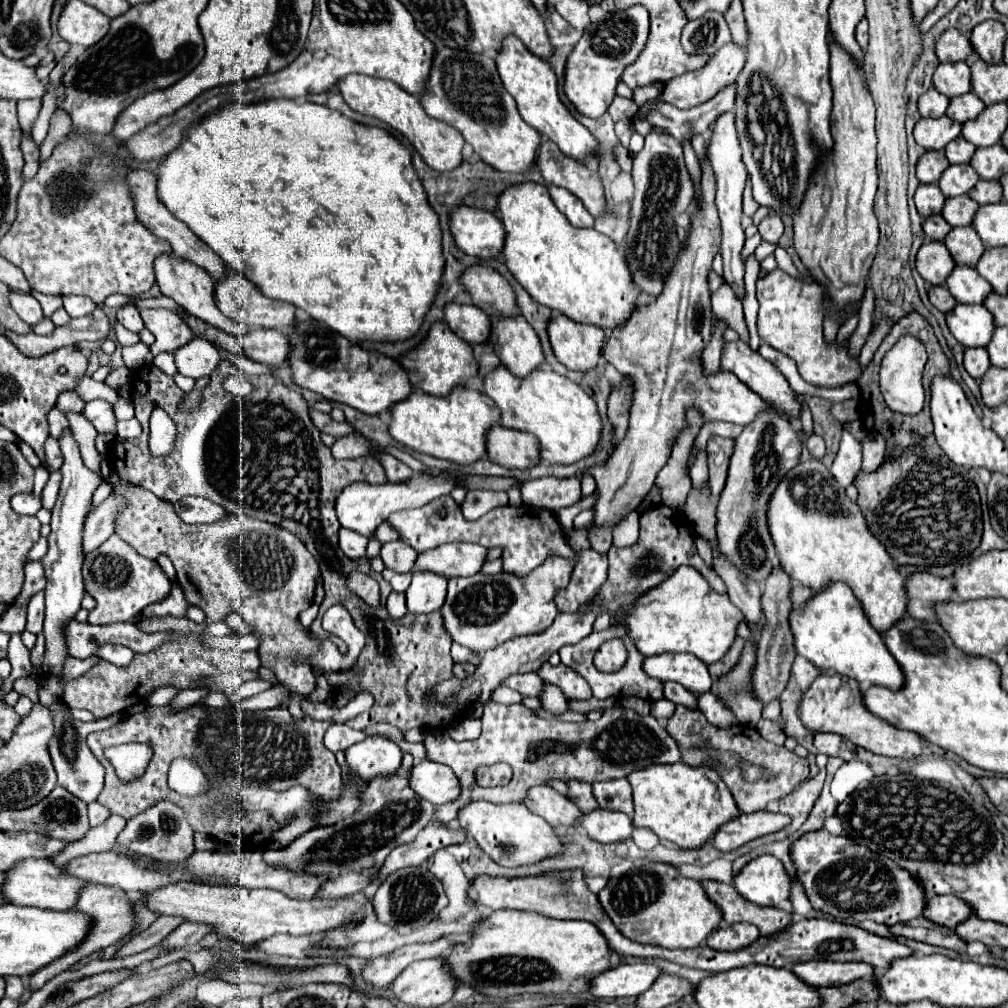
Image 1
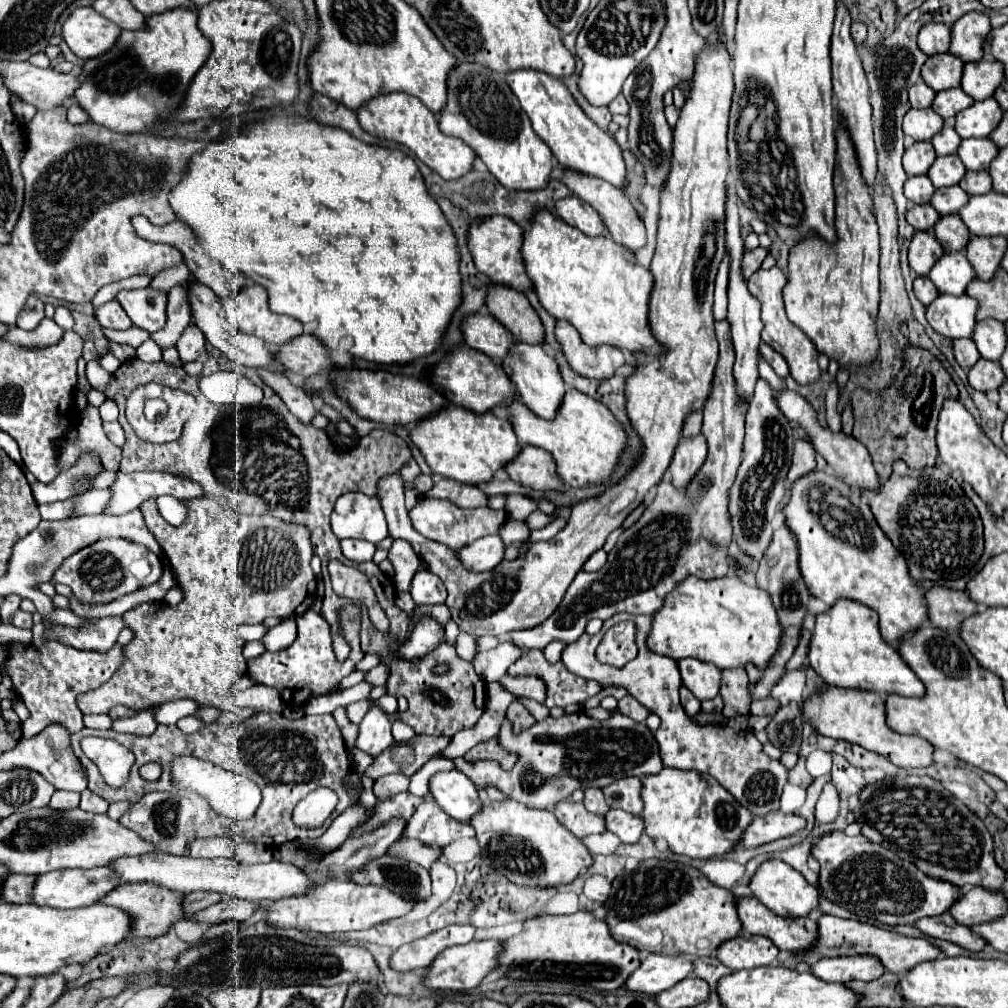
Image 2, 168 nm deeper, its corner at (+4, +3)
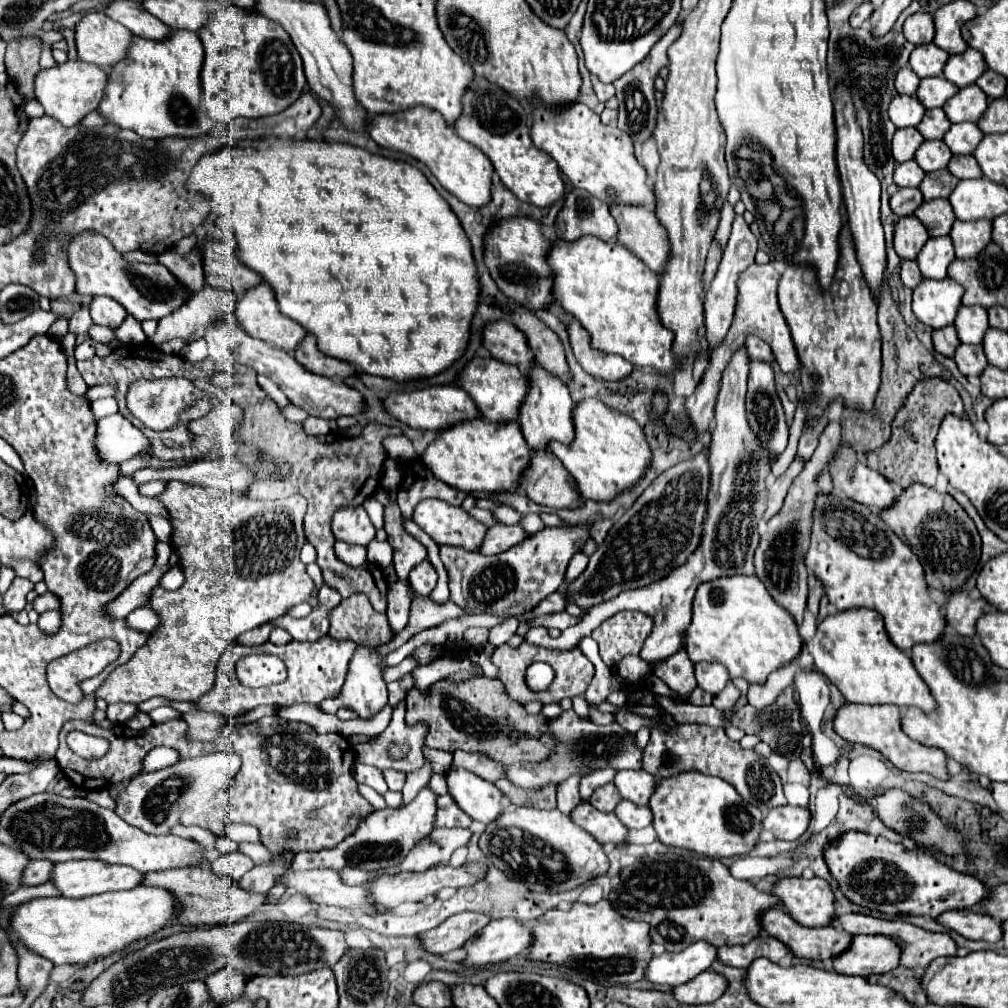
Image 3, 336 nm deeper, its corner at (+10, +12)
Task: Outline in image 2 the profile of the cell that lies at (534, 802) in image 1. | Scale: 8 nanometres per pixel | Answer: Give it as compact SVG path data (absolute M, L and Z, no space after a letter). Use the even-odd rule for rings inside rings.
M560 801L560 805L556 805L556 819L564 823L564 827L570 829L580 839L592 833L606 831L602 815L594 815L586 811L582 803L574 803L574 801Z

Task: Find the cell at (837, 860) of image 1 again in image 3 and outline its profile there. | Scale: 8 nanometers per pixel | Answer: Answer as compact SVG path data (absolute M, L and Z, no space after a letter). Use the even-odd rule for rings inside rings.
M844 832L826 846L826 866L838 882L840 892L858 906L884 916L926 916L936 918L946 910L976 906L986 896L986 886L968 874L960 874L930 854L906 848L902 842L892 842L884 836L866 832Z

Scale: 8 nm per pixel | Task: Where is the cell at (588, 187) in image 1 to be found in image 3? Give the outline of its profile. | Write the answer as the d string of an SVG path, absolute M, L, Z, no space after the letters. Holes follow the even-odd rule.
M610 204L610 212L618 224L616 240L644 260L648 268L662 272L668 258L668 240L654 212L638 204Z

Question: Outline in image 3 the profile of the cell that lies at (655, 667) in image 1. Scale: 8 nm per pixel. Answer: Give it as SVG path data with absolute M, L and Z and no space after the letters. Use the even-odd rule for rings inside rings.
M698 662L694 668L696 668L698 688L702 688L706 692L718 694L718 692L722 692L726 682L730 680L730 674L726 672L726 666L718 664L718 662Z

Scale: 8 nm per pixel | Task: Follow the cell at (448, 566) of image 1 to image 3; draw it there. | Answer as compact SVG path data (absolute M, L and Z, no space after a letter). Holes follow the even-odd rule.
M496 524L496 526L488 528L486 540L482 542L482 548L478 548L478 552L480 552L482 556L494 556L494 554L506 552L508 548L516 546L516 544L522 542L524 538L528 538L528 534L522 530L520 524L514 524L514 526Z

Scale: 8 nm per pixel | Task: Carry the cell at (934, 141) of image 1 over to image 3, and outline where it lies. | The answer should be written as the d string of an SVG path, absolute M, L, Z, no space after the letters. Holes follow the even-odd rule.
M896 96L890 102L890 120L896 124L896 128L918 126L924 114L926 108L914 96Z

